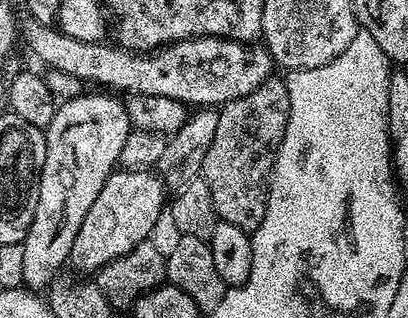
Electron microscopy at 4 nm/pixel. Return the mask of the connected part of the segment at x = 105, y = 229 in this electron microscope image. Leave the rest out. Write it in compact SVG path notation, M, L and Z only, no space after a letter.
M114 169L103 184L99 196L95 196L95 204L91 204L87 216L83 216L83 224L79 224L79 236L75 236L75 244L71 244L68 265L74 266L74 271L96 272L146 241L152 235L149 233L160 220L161 214L163 218L167 206L165 193L167 190L160 177L148 169Z

